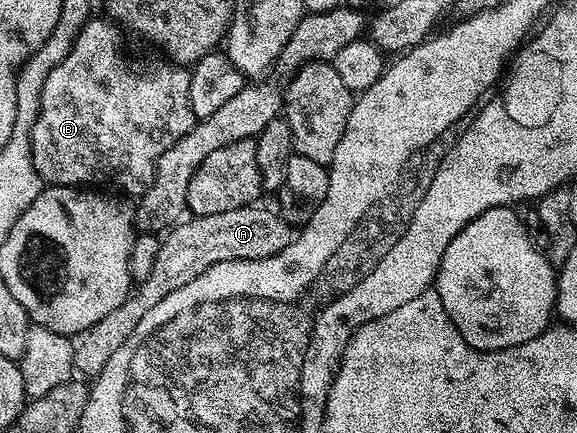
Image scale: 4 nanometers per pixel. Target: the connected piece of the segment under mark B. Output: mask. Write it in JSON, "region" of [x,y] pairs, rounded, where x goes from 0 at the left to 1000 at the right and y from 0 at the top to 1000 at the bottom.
{"region":[[[184,39],[153,44],[151,55],[140,67],[140,76],[133,76],[120,122],[90,159],[85,178],[78,182],[78,196],[71,210],[71,252],[54,300],[57,381],[76,425],[99,432],[142,434],[146,427],[172,427],[165,423],[194,423],[196,430],[208,432],[210,439],[234,450],[232,455],[246,455],[258,436],[258,427],[265,427],[265,409],[269,406],[272,372],[279,363],[279,353],[286,353],[286,344],[293,344],[293,335],[307,335],[307,326],[314,326],[314,316],[321,316],[321,307],[328,307],[328,298],[338,293],[341,277],[334,252],[328,242],[329,162],[322,152],[298,145],[282,132],[255,136],[250,145],[241,136],[225,136],[213,120],[213,88],[217,88],[217,81],[205,53],[196,53]]]}

